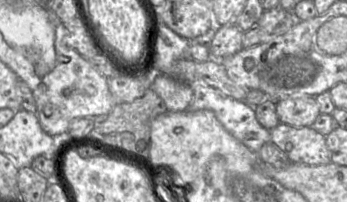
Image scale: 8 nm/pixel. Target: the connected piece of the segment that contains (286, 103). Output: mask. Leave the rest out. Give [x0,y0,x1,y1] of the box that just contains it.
[276,96,321,127]

